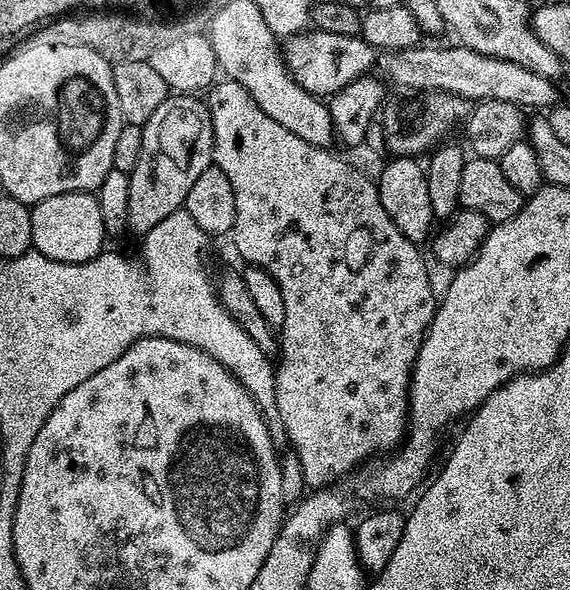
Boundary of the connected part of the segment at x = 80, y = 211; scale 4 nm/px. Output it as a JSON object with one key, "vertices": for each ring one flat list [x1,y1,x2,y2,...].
{"vertices":[[76,190,59,196,47,196,47,200,32,203,32,249,38,250,56,262,89,262,102,253,101,246,107,239,103,224,103,212,99,212,96,193]]}

